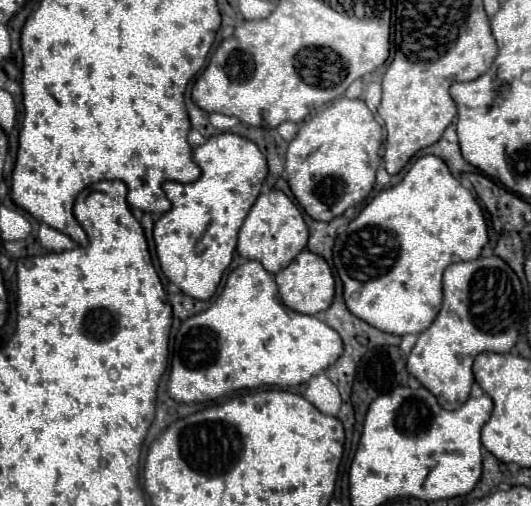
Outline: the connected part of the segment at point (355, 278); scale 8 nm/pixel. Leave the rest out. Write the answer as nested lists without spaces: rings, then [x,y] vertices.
[[[421,156],[419,160],[415,160],[415,164],[409,168],[409,172],[405,174],[405,178],[397,184],[397,186],[391,186],[391,188],[385,188],[381,190],[361,212],[355,220],[349,222],[347,230],[345,230],[345,236],[341,236],[335,244],[335,250],[333,250],[333,266],[343,282],[343,300],[349,308],[351,314],[355,314],[357,318],[361,318],[363,322],[371,324],[373,328],[381,330],[381,332],[387,332],[387,334],[397,334],[397,336],[403,336],[403,334],[421,334],[423,330],[427,330],[433,322],[433,318],[437,316],[437,310],[441,308],[441,298],[443,298],[443,292],[441,292],[441,276],[443,276],[443,270],[445,266],[453,264],[453,262],[461,262],[461,260],[473,260],[479,256],[481,248],[487,244],[489,240],[489,234],[487,234],[487,224],[485,224],[485,216],[481,212],[481,206],[477,204],[475,196],[463,188],[449,172],[447,164],[437,158],[437,156]]]

